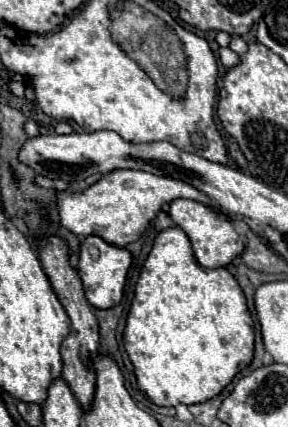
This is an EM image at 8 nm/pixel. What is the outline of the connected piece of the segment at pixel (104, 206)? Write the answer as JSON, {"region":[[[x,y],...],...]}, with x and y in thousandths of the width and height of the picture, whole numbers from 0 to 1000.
{"region":[[[410,396],[410,400],[389,400],[382,410],[354,415],[340,429],[306,438],[292,452],[264,452],[250,443],[208,447],[201,452],[201,494],[208,494],[215,527],[236,532],[250,546],[264,546],[264,550],[326,546],[389,574],[438,578],[444,569],[472,564],[521,532],[521,518],[549,504],[549,494],[563,489],[569,475],[590,475],[625,461],[674,466],[674,471],[694,471],[694,475],[750,489],[729,461],[715,461],[701,447],[688,447],[681,438],[667,438],[625,419],[556,415],[556,410],[528,410],[507,400]]]}

